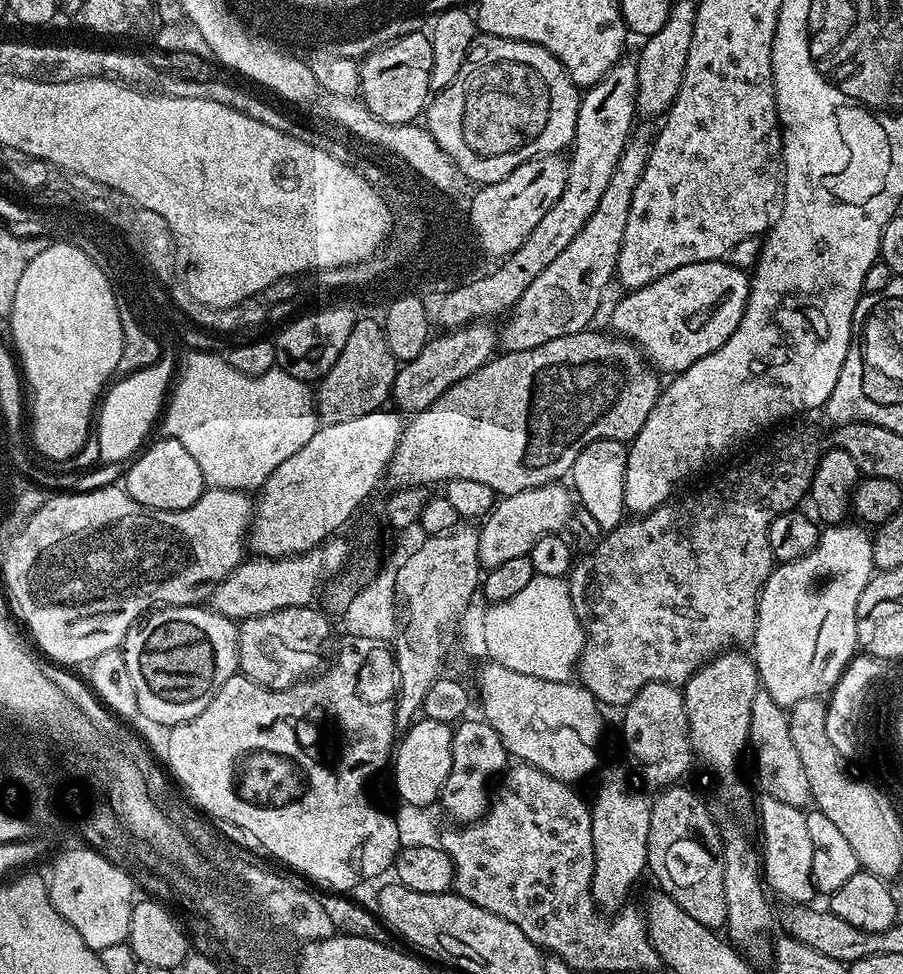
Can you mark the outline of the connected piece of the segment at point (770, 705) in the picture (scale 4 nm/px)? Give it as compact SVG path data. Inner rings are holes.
M763 690L754 694L754 702L750 706L748 742L751 751L756 751L756 776L764 787L763 791L778 798L778 802L804 808L812 799L810 782L806 782L802 758L798 758L798 750L794 750L794 742L790 739L788 712L782 706L778 706L778 702L774 702L774 698L770 698L770 694Z

